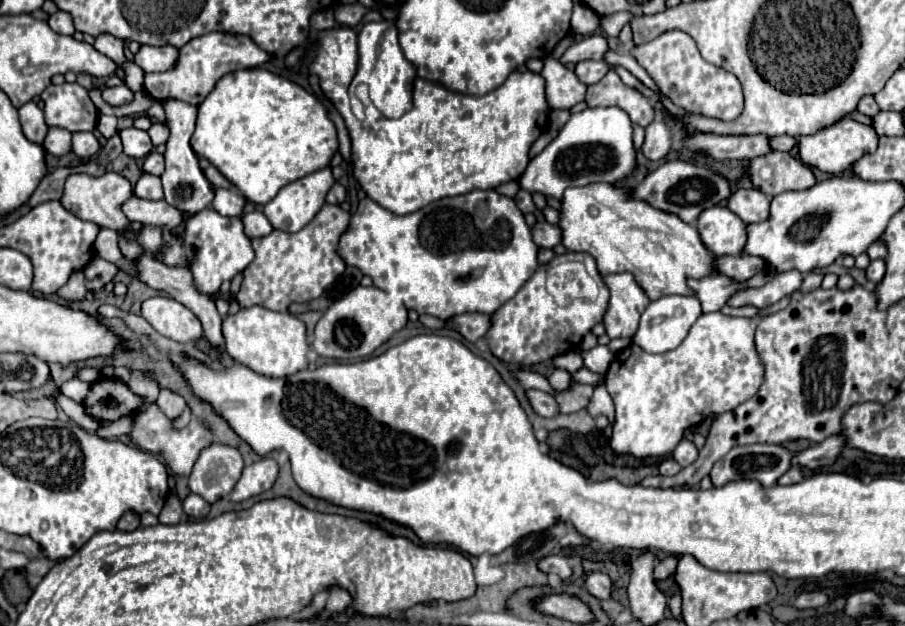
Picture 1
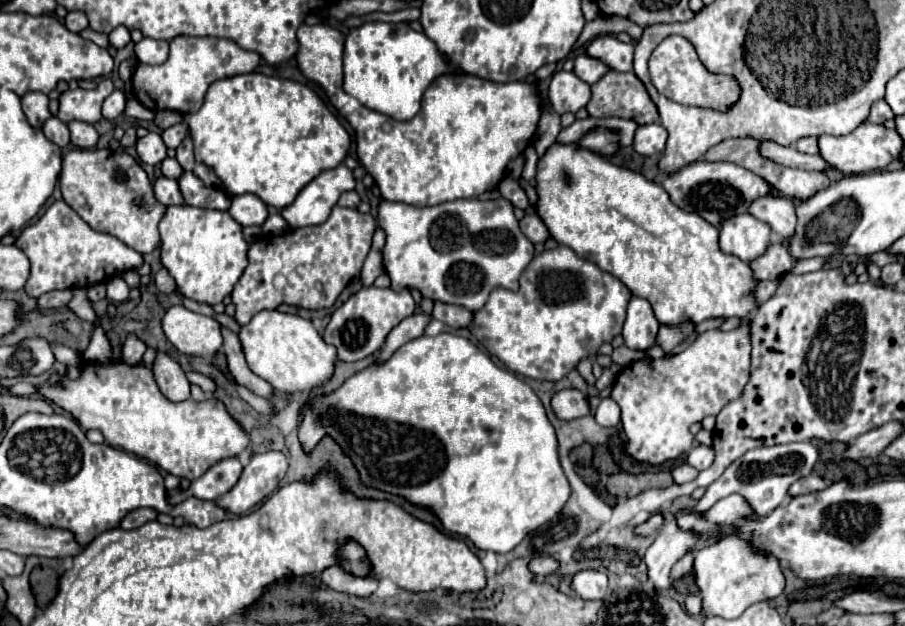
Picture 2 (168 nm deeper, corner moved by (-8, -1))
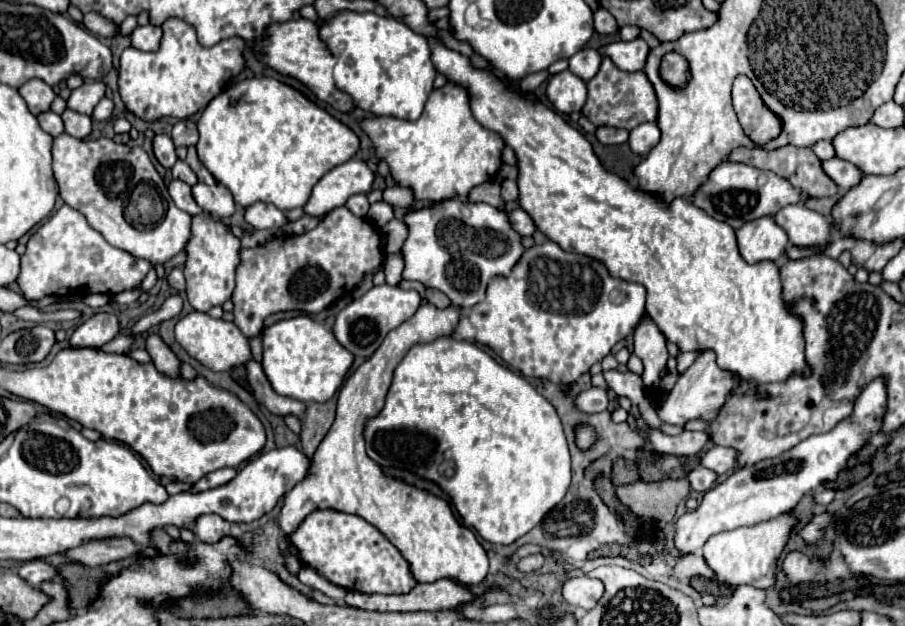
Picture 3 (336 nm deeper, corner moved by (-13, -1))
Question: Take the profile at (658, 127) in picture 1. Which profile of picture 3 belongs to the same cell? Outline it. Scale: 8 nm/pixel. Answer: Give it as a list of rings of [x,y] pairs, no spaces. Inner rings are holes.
[[[642,123],[630,131],[630,149],[638,155],[650,153],[652,147],[656,147],[660,141],[660,129],[656,123]]]

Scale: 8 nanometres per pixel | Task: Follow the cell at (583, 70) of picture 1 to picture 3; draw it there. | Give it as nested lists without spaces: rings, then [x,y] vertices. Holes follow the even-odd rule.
[[[586,47],[586,49],[580,49],[574,57],[570,57],[568,63],[570,63],[568,69],[570,69],[574,75],[582,77],[584,81],[590,81],[590,79],[598,73],[598,69],[600,69],[602,57],[600,57],[600,53],[598,53],[596,49]]]

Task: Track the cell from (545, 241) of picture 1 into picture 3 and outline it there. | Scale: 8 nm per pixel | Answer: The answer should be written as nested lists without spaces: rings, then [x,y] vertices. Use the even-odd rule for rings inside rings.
[[[524,209],[510,211],[510,223],[514,225],[514,229],[518,229],[518,233],[522,237],[532,237],[538,231],[536,225],[534,225],[534,221],[532,221],[532,217]]]

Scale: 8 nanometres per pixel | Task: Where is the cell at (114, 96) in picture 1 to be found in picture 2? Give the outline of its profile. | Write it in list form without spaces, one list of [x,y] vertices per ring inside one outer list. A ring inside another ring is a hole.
[[[113,91],[105,101],[103,101],[103,117],[105,119],[115,119],[123,113],[125,109],[125,95],[123,91]]]

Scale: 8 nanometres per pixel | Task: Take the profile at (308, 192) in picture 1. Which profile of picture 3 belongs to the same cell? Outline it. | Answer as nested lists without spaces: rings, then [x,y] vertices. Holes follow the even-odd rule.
[[[350,159],[332,171],[328,171],[312,189],[304,213],[312,217],[324,217],[336,207],[342,207],[350,195],[368,193],[374,183],[374,173],[364,161]]]

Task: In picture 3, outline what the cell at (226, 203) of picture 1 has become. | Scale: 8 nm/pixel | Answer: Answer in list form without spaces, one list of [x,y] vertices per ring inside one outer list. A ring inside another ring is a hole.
[[[260,201],[246,207],[244,219],[248,221],[248,225],[252,225],[252,229],[274,229],[274,227],[280,229],[288,221],[284,211],[280,211],[270,203],[260,203]]]

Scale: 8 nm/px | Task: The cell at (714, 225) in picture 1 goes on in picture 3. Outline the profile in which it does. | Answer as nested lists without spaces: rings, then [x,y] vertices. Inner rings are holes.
[[[760,217],[748,221],[736,231],[740,255],[748,263],[758,261],[782,261],[788,249],[788,235],[780,229],[772,217]]]

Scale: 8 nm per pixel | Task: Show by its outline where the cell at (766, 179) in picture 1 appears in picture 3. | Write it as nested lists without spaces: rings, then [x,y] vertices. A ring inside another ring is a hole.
[[[786,145],[786,147],[774,149],[774,151],[766,151],[764,147],[754,147],[754,149],[736,147],[728,155],[728,159],[730,161],[738,161],[738,163],[746,163],[746,165],[752,165],[752,167],[758,167],[758,169],[774,171],[778,177],[790,181],[790,185],[794,189],[798,189],[800,193],[804,193],[806,197],[830,197],[830,195],[838,193],[838,185],[822,171],[822,167],[820,167],[822,163],[820,163],[820,159],[814,155],[814,151],[810,147]]]

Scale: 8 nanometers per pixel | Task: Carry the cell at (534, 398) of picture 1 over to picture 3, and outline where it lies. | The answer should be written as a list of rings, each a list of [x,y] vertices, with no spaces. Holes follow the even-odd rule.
[[[590,387],[588,391],[582,391],[582,393],[576,395],[574,405],[578,407],[578,411],[584,411],[584,413],[600,413],[608,407],[606,389]]]

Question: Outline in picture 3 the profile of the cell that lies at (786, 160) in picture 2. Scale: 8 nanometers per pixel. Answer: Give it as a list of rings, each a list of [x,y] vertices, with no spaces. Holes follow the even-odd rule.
[[[838,157],[822,161],[822,169],[840,189],[850,189],[862,179],[862,173],[858,171],[856,165],[848,163],[848,161],[842,161]]]

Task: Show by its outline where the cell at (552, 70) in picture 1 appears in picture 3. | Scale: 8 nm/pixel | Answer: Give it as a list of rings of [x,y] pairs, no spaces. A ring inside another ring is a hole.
[[[562,71],[550,79],[546,95],[550,103],[556,107],[556,111],[572,113],[572,111],[582,111],[588,99],[588,89],[584,79],[580,79],[572,71]]]

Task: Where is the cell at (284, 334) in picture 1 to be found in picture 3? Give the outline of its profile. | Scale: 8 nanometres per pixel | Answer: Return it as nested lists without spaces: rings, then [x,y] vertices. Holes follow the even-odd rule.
[[[308,315],[276,321],[262,331],[262,369],[278,395],[286,395],[304,403],[328,401],[342,385],[354,357],[322,323]]]

